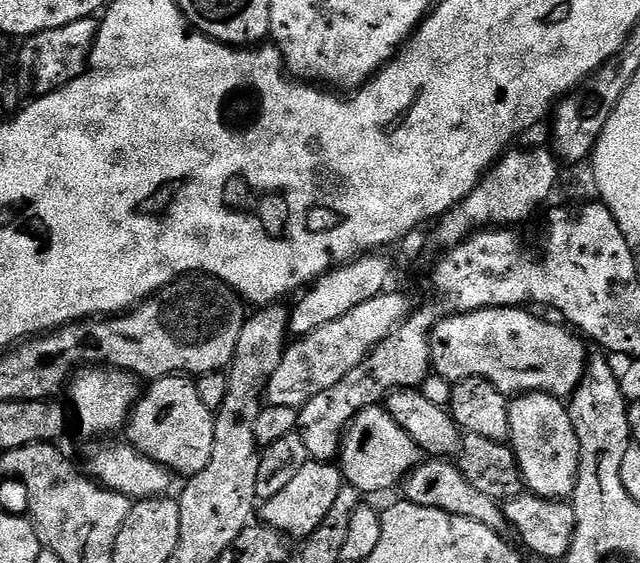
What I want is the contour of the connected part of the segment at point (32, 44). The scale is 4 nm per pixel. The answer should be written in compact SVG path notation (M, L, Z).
M86 16L77 22L69 22L69 26L26 37L19 48L19 76L27 80L27 88L32 92L30 95L35 98L47 96L82 74L87 68L98 32L99 20Z

